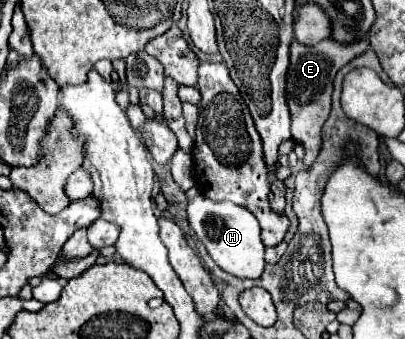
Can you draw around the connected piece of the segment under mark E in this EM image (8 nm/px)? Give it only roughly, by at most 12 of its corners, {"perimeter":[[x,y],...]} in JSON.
{"perimeter":[[368,38],[290,48],[292,138],[312,166],[322,146],[336,72]]}

